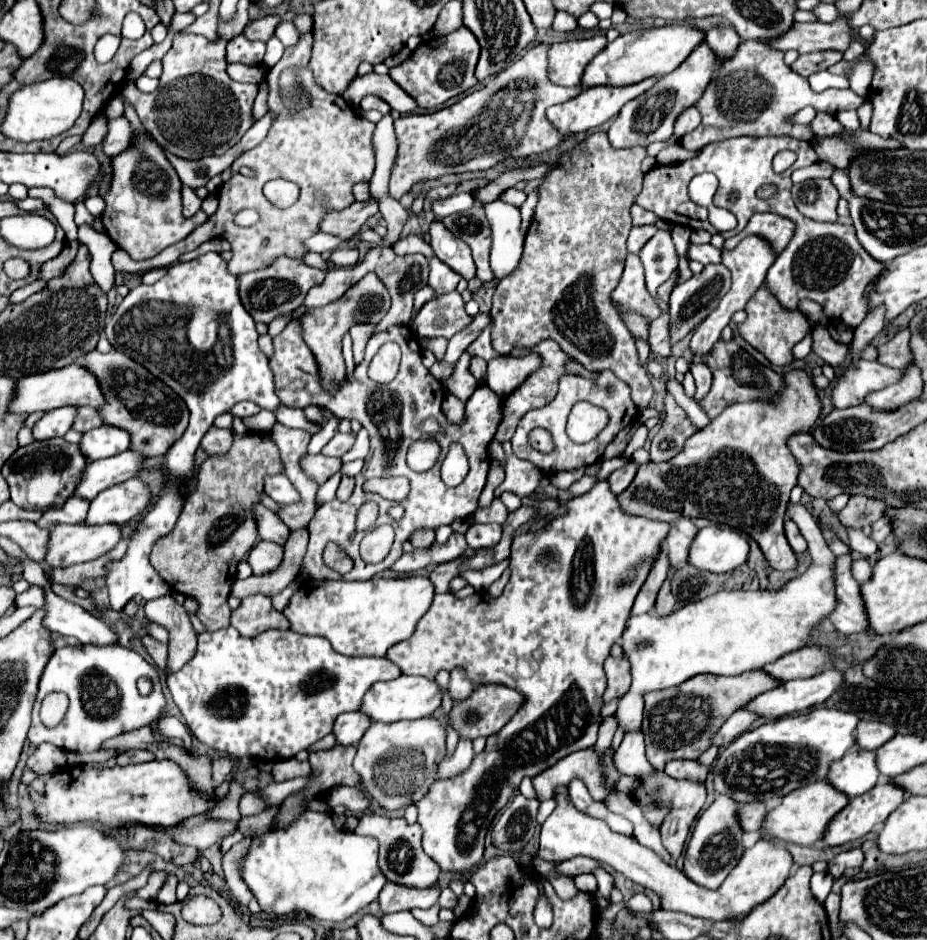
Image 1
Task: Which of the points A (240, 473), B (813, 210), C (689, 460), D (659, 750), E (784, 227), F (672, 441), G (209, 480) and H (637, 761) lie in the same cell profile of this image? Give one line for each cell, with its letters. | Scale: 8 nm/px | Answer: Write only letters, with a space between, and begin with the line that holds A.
A G
B
C
D
E
F
H

